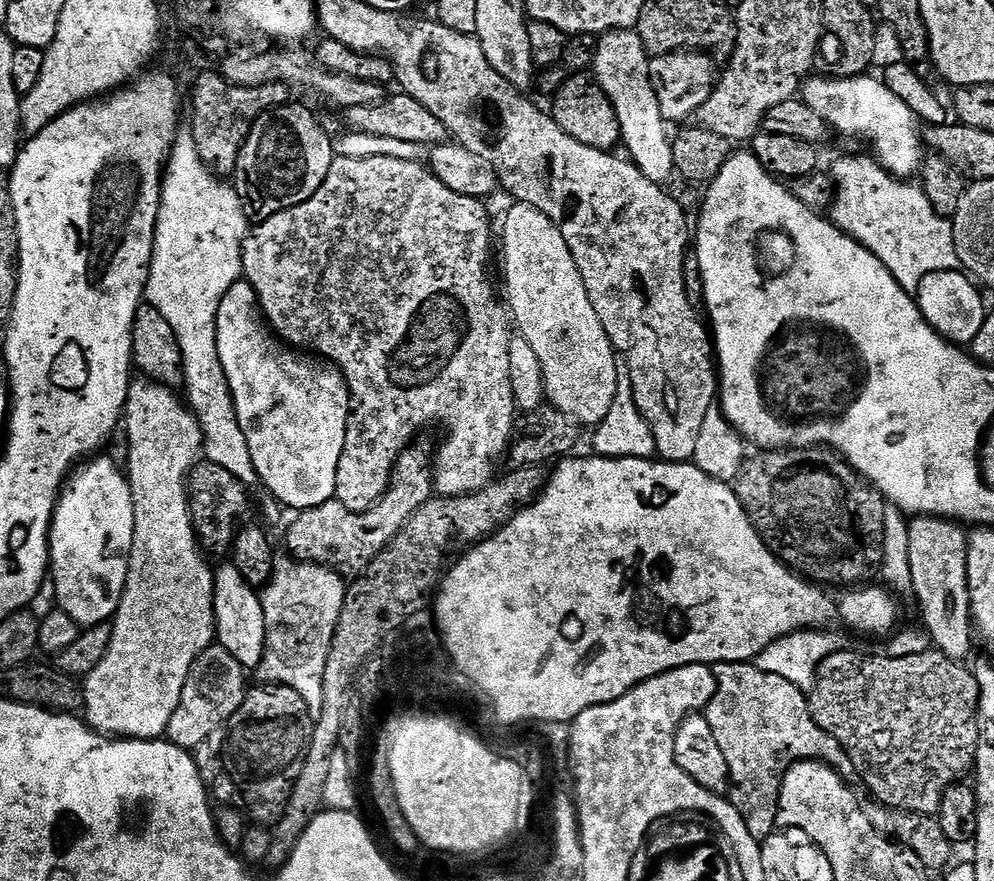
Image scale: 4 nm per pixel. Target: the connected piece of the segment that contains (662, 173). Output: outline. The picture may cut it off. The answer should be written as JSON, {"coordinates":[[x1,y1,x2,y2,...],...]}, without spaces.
{"coordinates":[[616,29,612,32,603,33,599,37,595,58,592,65,592,76,596,84,602,86,603,92,610,98,615,113,618,114,621,143,626,146,629,159,642,170,642,174,655,184,665,185,675,175,673,164,673,150,666,127,667,121,659,109,658,98,654,92,653,80,650,78,649,62,651,55,645,49,639,32,635,29]]}

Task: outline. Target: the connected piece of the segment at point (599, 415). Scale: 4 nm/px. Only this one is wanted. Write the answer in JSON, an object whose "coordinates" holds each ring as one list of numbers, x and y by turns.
{"coordinates":[[519,202,511,206,513,208,504,216,504,288,508,291,507,311,519,335,530,342,534,354,538,354,538,362,542,362,547,403,562,410,562,414,570,414,570,418,582,426,595,426,602,422,602,418,606,418,606,414,610,414,610,406,614,406,614,394,618,390,618,353,602,326,602,318,598,318,590,302,586,282,582,282,582,274,574,262,570,246,566,246,566,238,562,238,560,227,550,222,550,218,546,218,546,214,534,206]]}

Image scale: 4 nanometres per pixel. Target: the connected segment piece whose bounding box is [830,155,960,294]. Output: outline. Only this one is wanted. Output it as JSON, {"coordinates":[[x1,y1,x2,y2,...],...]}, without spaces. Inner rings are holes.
{"coordinates":[[844,156,833,162,830,177,835,184,835,199,830,207,830,219,847,236,852,236,866,250,870,250,870,254,874,254,874,258,878,258,878,262,882,262,882,266,886,266,886,270,894,274,898,286,902,286,910,294,916,294,926,275,960,268,958,250,954,246,952,221,935,212,919,183,892,176,881,166,879,160,868,156]]}

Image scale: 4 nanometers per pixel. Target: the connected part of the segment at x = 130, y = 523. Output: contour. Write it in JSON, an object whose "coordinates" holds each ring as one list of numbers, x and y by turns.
{"coordinates":[[96,454,85,459,69,475,60,500,52,515,52,525,48,531,48,563,50,565,50,588,56,591,55,603,81,629,92,628,96,624,111,621,122,602,122,594,128,577,130,554,134,546,134,502,128,485,128,477,105,454]]}

